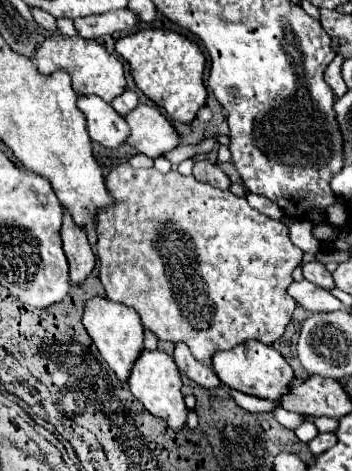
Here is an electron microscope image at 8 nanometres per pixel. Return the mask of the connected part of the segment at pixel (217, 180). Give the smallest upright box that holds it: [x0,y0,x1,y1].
[193,160,229,190]

